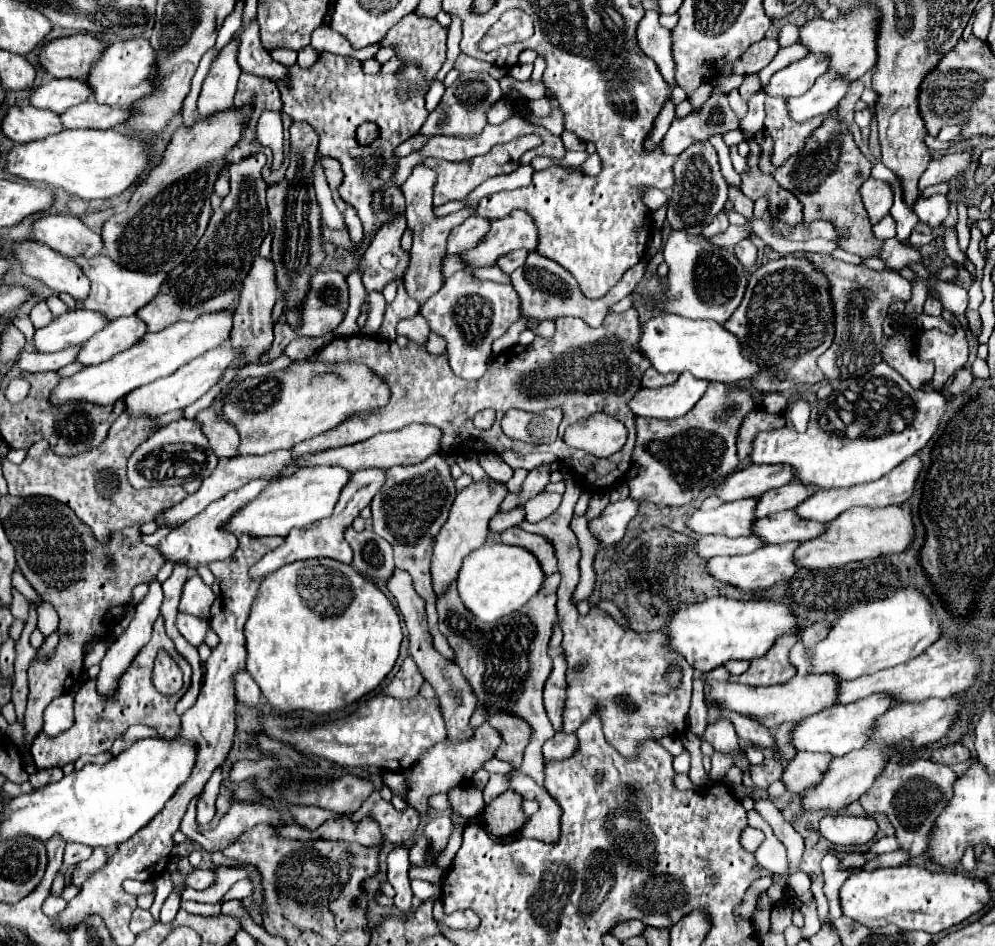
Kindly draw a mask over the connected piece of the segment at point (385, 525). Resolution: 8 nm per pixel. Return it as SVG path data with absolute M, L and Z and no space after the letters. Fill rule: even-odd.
M432 455L430 459L418 465L386 469L386 481L372 499L372 531L394 547L396 567L410 573L414 589L426 601L428 625L434 637L434 647L438 647L442 655L448 655L448 659L454 659L454 651L450 649L444 635L438 631L438 613L436 613L436 595L432 589L430 559L432 559L434 537L446 523L454 497L456 489L454 479L450 475L450 467L440 455Z

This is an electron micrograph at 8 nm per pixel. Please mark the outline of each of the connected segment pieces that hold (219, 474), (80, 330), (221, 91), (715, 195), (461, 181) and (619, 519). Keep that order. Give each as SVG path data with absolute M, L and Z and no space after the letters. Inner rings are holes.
M272 451L268 455L248 455L248 457L234 457L234 459L220 459L218 461L218 467L212 471L210 477L206 477L202 481L202 487L194 493L194 495L188 495L188 499L184 499L182 503L174 505L172 509L164 511L162 519L158 521L158 525L174 525L174 523L186 523L188 519L196 517L200 511L204 511L214 499L220 499L222 495L226 495L228 491L234 491L238 487L242 487L244 483L248 483L250 479L258 479L262 475L278 475L278 471L282 467L286 467L286 463L290 461L290 451Z
M76 309L68 311L58 319L52 319L50 325L36 329L34 343L40 353L54 353L72 345L86 343L92 335L102 331L110 321L100 311Z
M230 39L212 61L198 97L200 117L208 117L232 107L236 83L242 73L242 69L238 67L238 47L240 39Z
M696 141L686 151L682 151L674 163L674 187L668 201L668 223L672 229L686 231L690 235L700 235L702 227L710 223L724 207L726 181L720 173L716 149L708 141Z
M524 135L524 137L518 137L514 141L508 141L508 143L502 143L502 145L496 145L494 149L490 149L486 155L478 155L478 157L472 157L472 159L466 159L466 161L458 161L458 163L450 163L450 161L444 161L444 159L436 159L436 157L426 157L422 159L422 165L434 169L438 173L438 179L436 179L436 191L434 191L434 205L444 205L448 201L464 201L480 183L484 183L486 179L490 177L496 177L496 175L504 175L504 173L512 173L520 167L520 157L528 151L528 149L534 149L542 145L542 139L538 135Z
M630 497L618 503L610 503L598 519L588 523L588 527L594 533L594 537L600 541L600 545L604 547L614 545L624 537L626 527L636 517L638 509L640 509L640 501Z

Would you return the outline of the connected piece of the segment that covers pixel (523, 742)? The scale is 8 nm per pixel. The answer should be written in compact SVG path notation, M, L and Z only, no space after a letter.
M494 711L488 719L488 723L502 733L502 747L498 749L498 759L504 759L504 761L510 761L514 767L518 767L522 763L522 755L524 755L524 747L528 745L530 741L530 735L532 735L532 729L530 725L518 717L518 715L512 715L508 711Z

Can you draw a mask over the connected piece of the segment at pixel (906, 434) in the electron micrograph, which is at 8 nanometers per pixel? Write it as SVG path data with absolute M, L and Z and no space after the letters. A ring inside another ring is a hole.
M878 363L876 367L872 367L872 371L864 376L864 380L867 381L874 377L894 381L904 391L906 403L914 407L914 419L906 423L904 431L900 431L898 435L890 431L890 435L882 435L874 439L842 439L838 435L830 435L830 431L822 431L818 421L820 409L812 407L810 423L804 433L798 433L792 427L782 427L770 433L760 433L754 439L754 449L750 453L752 463L790 463L792 467L796 467L798 479L802 483L830 489L830 487L850 487L850 485L874 481L886 475L888 471L892 471L896 465L900 465L908 457L916 455L920 449L926 447L926 443L938 431L940 419L948 407L948 399L938 391L912 389L910 383L886 363Z

